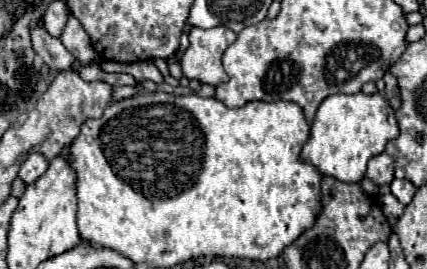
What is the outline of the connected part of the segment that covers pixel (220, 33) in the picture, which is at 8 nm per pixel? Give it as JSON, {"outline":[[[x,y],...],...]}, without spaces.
{"outline":[[[223,25],[213,29],[191,27],[189,47],[181,57],[183,75],[209,85],[225,83],[229,77],[221,65],[221,55],[235,41],[235,37],[237,35]]]}

